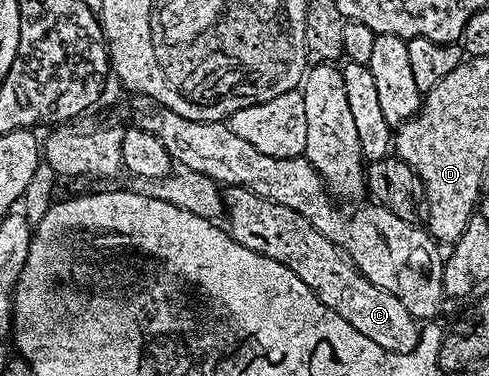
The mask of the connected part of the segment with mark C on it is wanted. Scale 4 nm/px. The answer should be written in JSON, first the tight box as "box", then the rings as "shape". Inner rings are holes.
{"box":[223,187,421,353],"shape":[[[225,187],[223,198],[225,215],[227,220],[229,219],[227,230],[230,237],[239,245],[287,265],[291,273],[295,273],[295,277],[299,277],[299,281],[303,281],[303,285],[307,285],[307,289],[311,289],[311,293],[315,293],[315,297],[319,297],[319,301],[327,305],[327,309],[339,313],[339,317],[343,317],[343,321],[347,321],[351,329],[359,329],[363,337],[375,341],[375,345],[379,345],[384,351],[407,353],[415,349],[421,336],[421,327],[418,320],[414,319],[411,313],[407,313],[403,301],[399,301],[399,297],[392,293],[387,293],[387,289],[371,285],[371,281],[367,281],[367,277],[363,277],[354,267],[349,256],[331,241],[327,241],[327,237],[323,237],[323,233],[319,233],[319,229],[315,229],[315,225],[311,225],[307,217],[299,217],[295,209],[287,209],[287,205],[279,205],[267,197],[259,197],[259,193],[251,193],[242,187]]]}

